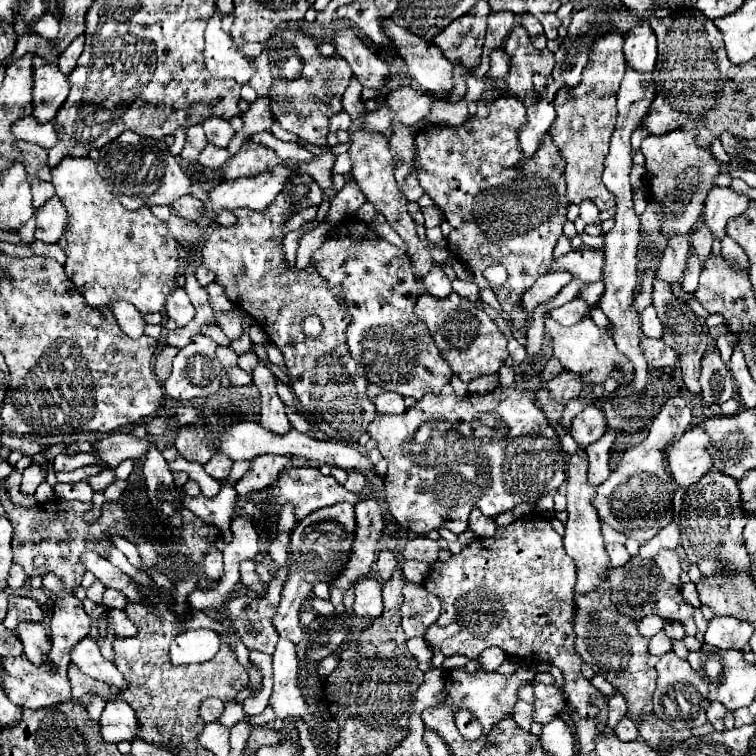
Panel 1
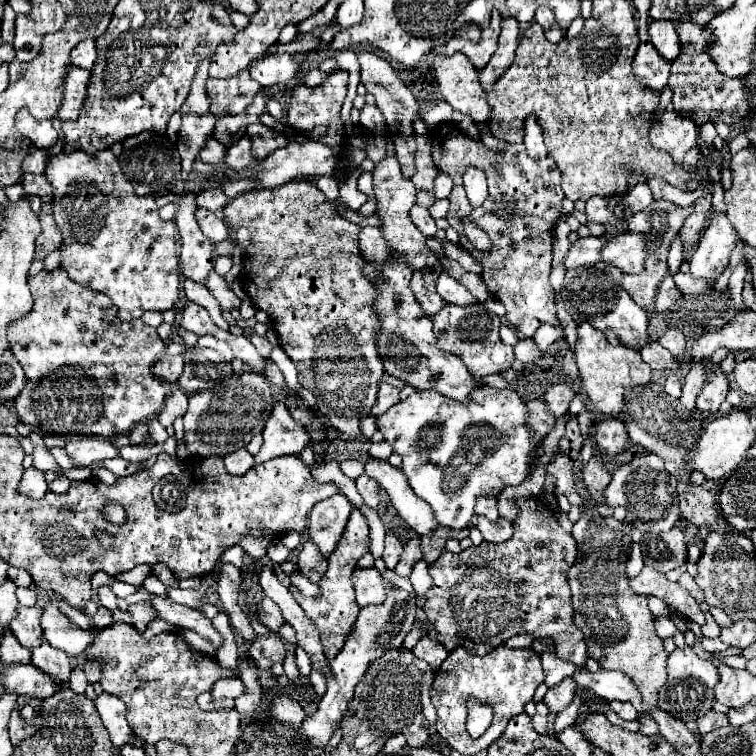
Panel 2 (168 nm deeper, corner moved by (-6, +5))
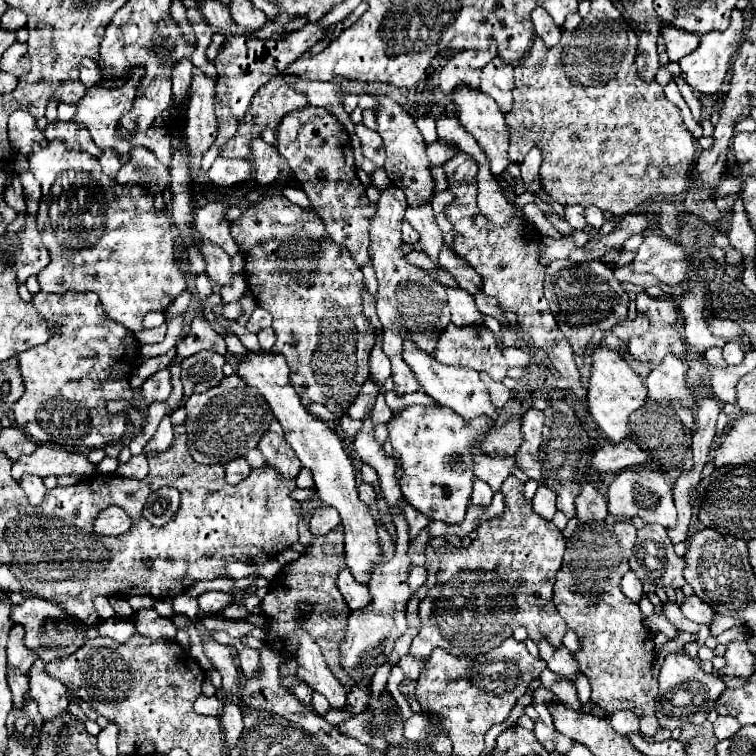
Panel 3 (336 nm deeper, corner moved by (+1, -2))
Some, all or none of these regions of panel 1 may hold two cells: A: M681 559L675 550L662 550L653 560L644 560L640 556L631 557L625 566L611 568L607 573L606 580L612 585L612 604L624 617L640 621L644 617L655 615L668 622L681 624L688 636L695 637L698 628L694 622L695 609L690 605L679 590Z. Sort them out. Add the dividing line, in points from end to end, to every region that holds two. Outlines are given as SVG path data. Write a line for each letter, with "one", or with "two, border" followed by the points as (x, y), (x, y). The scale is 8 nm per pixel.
A: two, border (653, 560), (659, 573), (669, 583), (678, 587)

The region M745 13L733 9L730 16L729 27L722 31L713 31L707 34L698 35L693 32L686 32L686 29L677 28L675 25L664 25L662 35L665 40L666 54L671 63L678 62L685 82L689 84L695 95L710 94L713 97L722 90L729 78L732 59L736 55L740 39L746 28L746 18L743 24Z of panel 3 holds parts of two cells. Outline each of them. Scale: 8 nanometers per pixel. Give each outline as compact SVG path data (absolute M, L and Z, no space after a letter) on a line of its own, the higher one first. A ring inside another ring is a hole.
M733 9L728 28L700 35L699 47L693 50L691 54L687 54L687 56L678 60L681 68L680 75L683 76L685 82L689 84L695 95L703 97L701 94L710 94L709 97L713 97L721 92L719 90L721 84L723 84L723 90L727 78L729 78L732 59L736 55L740 39L746 28L746 18L743 24L744 16L746 16L745 13L738 9Z
M664 25L662 35L665 40L666 54L671 63L678 62L687 54L691 54L700 44L700 35L686 32L686 29L677 28L675 25Z

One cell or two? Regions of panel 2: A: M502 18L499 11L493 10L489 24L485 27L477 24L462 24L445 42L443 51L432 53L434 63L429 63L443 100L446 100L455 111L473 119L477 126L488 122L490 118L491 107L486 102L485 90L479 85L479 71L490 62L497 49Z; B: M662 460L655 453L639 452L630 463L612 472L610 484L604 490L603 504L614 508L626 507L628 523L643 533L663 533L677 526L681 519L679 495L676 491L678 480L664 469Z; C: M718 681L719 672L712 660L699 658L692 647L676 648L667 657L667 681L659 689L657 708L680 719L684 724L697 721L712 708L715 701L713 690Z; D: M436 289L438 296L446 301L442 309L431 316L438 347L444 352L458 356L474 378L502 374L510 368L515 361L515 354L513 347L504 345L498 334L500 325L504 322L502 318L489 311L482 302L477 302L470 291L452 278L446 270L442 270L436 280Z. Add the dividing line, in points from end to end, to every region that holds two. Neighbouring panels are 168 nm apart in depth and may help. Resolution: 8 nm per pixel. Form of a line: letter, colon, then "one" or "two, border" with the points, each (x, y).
A: two, border (443, 50), (446, 55), (457, 51), (461, 52), (478, 71)
B: one
C: one
D: two, border (476, 302), (462, 305), (449, 302), (446, 304)

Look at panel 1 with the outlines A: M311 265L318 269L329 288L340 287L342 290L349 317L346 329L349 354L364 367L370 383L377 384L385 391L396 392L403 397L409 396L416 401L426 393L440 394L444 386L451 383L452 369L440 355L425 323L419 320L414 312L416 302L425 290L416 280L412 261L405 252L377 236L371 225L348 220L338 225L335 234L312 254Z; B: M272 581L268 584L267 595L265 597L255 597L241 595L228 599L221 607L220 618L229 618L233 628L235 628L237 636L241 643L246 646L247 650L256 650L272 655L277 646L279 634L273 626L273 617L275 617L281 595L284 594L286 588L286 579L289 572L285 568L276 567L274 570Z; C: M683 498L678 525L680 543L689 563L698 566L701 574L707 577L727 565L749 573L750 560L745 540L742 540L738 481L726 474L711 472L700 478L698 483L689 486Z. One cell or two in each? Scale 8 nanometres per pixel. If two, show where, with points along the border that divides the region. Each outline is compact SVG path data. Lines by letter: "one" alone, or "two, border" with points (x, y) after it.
A: one
B: one
C: one

